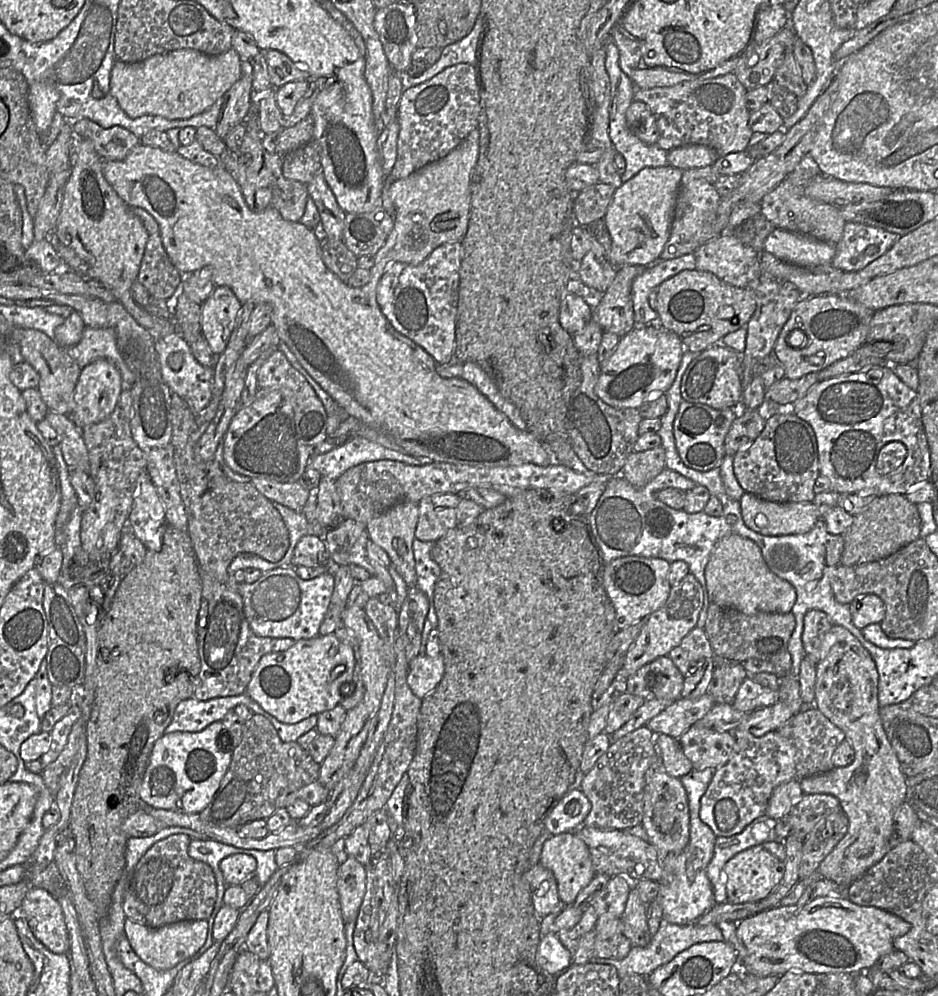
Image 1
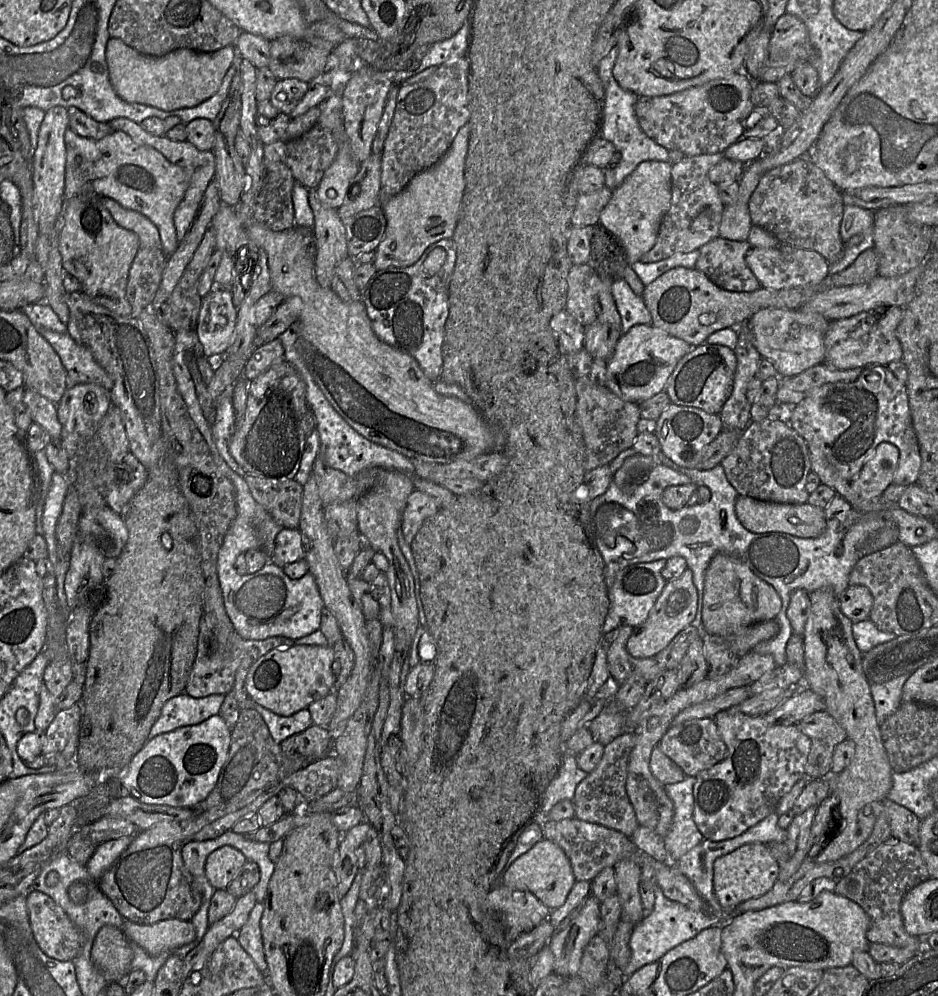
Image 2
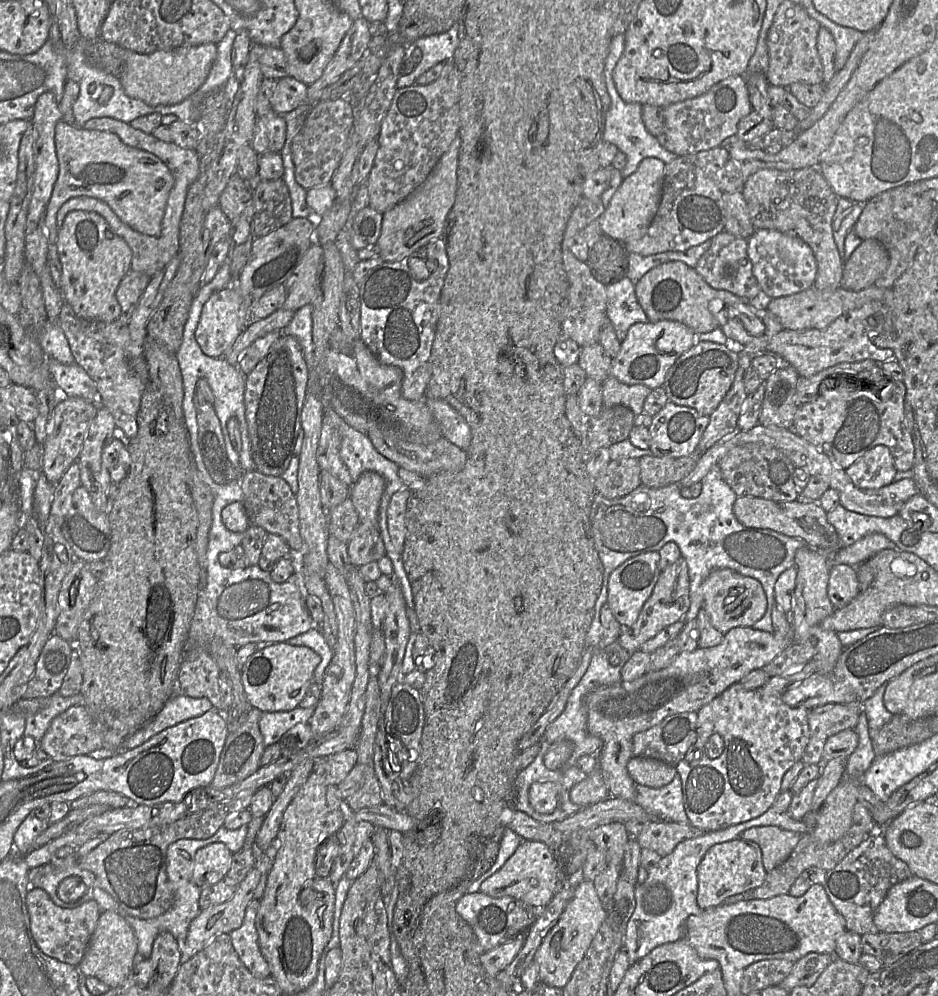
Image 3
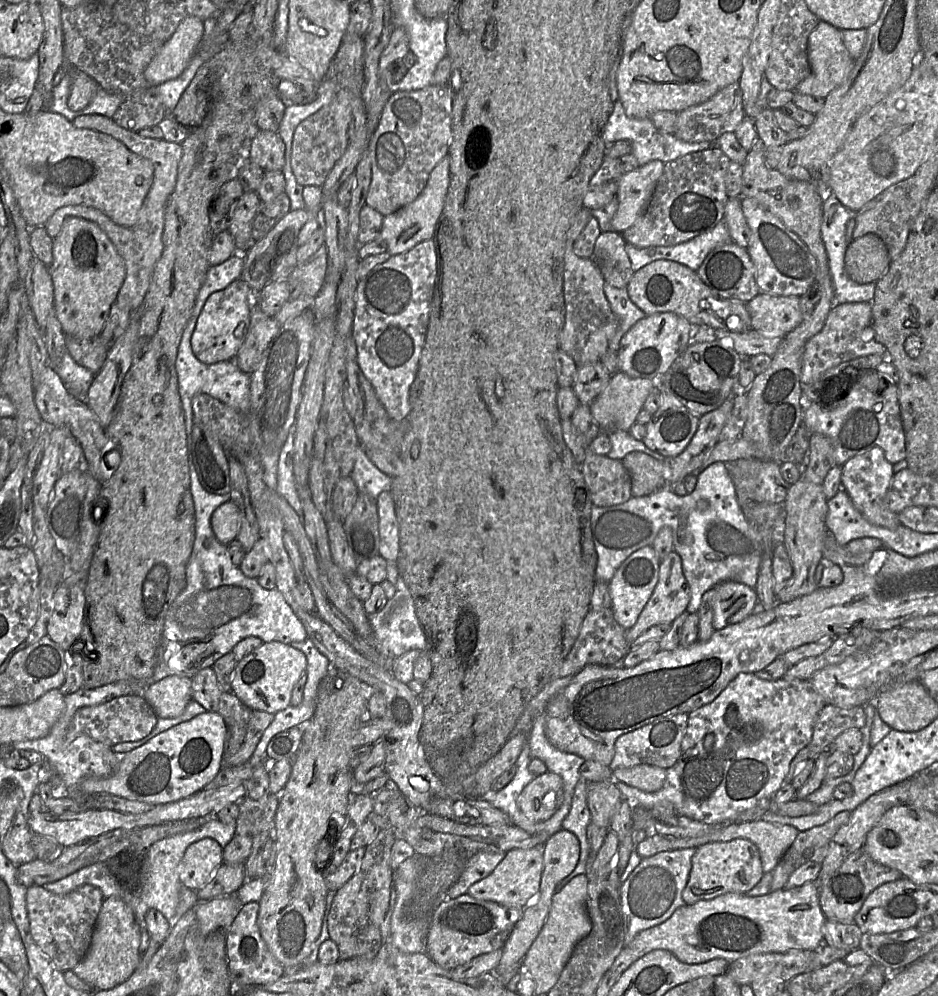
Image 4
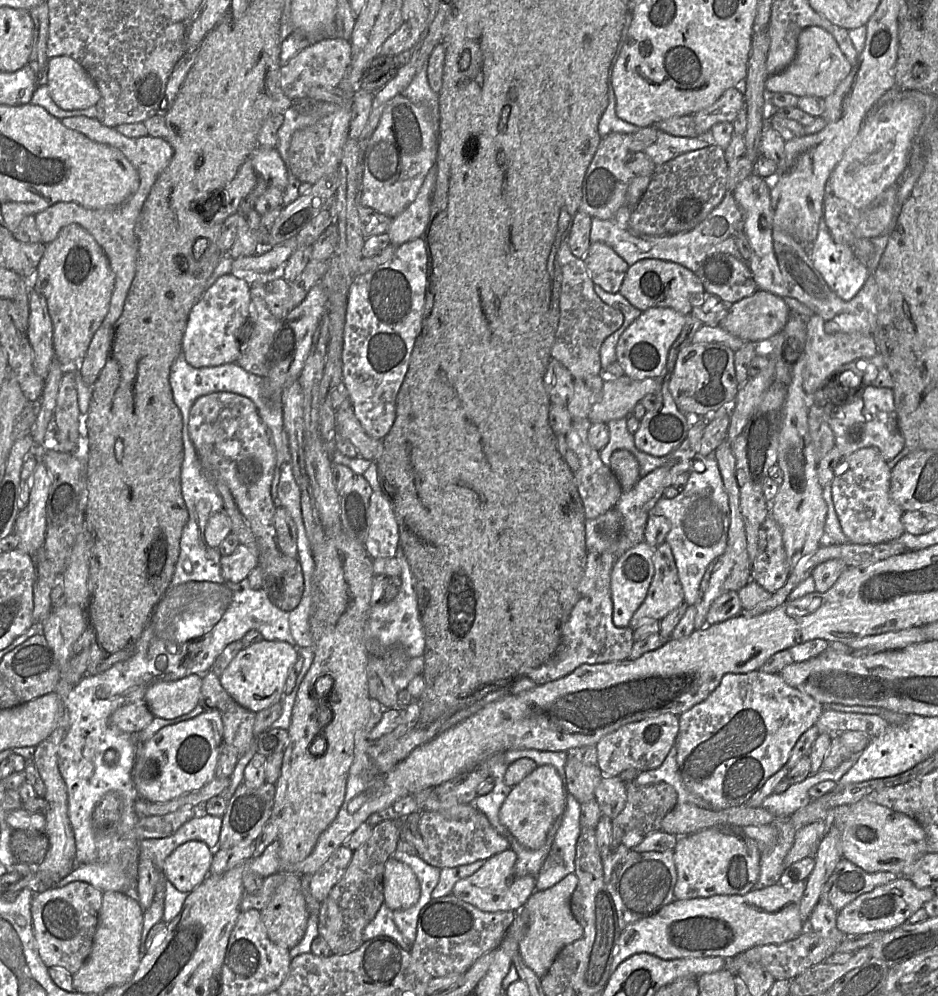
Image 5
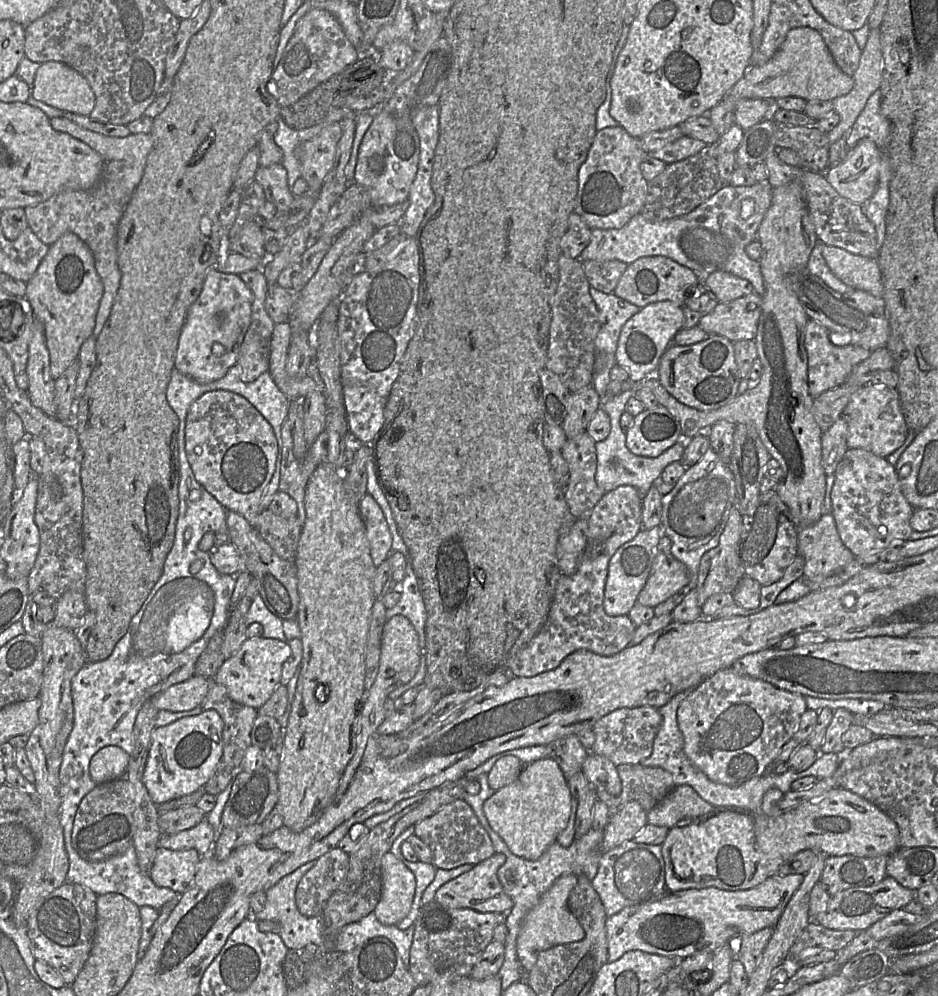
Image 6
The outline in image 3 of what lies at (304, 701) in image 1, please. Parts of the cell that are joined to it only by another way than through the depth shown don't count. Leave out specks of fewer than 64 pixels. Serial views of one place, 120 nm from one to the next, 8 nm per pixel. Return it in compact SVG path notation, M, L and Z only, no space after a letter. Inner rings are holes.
M286 642L266 645L253 653L240 676L248 701L262 712L288 712L297 708L313 684L314 671L321 657L305 646L292 646Z

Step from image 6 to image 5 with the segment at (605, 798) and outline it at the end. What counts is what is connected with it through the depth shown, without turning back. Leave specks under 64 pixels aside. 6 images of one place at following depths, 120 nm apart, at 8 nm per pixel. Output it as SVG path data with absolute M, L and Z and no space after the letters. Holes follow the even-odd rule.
M633 781L626 782L627 800L622 812L611 820L612 841L611 850L622 845L623 836L631 830L639 830L646 835L661 829L664 816L677 804L677 793L668 783L659 782L650 785L640 785Z

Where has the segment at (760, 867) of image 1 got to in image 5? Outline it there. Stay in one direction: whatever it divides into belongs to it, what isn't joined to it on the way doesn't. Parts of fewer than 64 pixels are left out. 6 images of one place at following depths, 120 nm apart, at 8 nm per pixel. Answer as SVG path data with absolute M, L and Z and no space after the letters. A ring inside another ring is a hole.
M716 825L677 838L673 849L677 881L675 899L714 895L743 895L750 892L760 874L760 852L756 842L736 825Z

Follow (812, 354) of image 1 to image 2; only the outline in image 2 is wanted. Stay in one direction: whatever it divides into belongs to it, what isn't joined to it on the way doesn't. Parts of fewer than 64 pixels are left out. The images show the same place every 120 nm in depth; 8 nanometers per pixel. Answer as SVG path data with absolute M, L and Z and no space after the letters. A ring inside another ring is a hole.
M765 308L746 321L754 336L754 345L762 358L769 359L780 378L793 377L825 360L824 337L830 321L809 310Z

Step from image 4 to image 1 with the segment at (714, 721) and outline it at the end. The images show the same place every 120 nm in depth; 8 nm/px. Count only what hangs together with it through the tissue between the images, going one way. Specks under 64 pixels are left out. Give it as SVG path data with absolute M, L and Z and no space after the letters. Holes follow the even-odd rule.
M737 729L730 732L735 738L735 753L726 764L714 771L700 800L700 819L716 837L731 837L741 833L750 823L765 815L772 791L796 778L796 749L778 731L761 737Z

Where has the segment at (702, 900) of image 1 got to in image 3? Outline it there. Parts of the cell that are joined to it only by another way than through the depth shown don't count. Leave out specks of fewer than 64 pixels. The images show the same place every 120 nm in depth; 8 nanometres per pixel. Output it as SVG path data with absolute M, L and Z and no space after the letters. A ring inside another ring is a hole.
M679 774L674 777L672 782L661 788L649 788L647 786L636 785L636 789L634 803L643 807L653 819L689 824L689 819L684 808L682 781Z

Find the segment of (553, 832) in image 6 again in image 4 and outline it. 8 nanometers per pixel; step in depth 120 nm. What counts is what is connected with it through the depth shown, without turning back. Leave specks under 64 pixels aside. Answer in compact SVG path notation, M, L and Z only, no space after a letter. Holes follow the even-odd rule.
M549 771L528 783L516 800L519 810L531 823L551 818L562 801L563 781Z

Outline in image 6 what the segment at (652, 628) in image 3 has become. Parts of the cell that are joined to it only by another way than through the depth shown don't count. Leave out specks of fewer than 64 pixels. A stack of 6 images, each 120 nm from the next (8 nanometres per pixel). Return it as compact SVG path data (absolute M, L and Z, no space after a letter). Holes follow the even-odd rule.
M663 535L655 550L652 567L637 602L654 608L689 583L687 567L671 553L671 540Z

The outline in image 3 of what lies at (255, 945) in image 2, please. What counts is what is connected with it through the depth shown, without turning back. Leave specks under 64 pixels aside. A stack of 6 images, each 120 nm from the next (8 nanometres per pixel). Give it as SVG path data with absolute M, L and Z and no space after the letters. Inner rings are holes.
M253 899L249 903L243 924L230 933L230 938L239 959L250 973L257 978L267 978L271 976L271 971L261 953L255 923L259 907L258 899Z

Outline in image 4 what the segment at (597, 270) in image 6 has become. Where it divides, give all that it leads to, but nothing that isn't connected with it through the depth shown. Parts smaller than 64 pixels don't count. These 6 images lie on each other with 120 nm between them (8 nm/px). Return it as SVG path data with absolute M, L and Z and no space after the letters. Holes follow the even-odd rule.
M608 231L599 235L594 247L592 259L605 282L617 288L627 288L634 274L626 243L621 233Z

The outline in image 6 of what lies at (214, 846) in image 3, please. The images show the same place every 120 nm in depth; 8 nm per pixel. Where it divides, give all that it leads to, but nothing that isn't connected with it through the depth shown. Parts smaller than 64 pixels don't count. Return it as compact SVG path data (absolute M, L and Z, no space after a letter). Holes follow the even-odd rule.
M158 847L148 875L158 887L170 888L182 895L193 885L201 858L195 849L176 851Z

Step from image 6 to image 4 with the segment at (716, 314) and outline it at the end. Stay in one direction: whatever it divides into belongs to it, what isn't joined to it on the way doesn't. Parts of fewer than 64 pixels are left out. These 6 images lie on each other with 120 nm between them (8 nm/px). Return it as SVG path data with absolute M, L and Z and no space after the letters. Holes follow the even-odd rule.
M759 292L746 302L753 330L767 336L784 337L802 321L800 296Z

